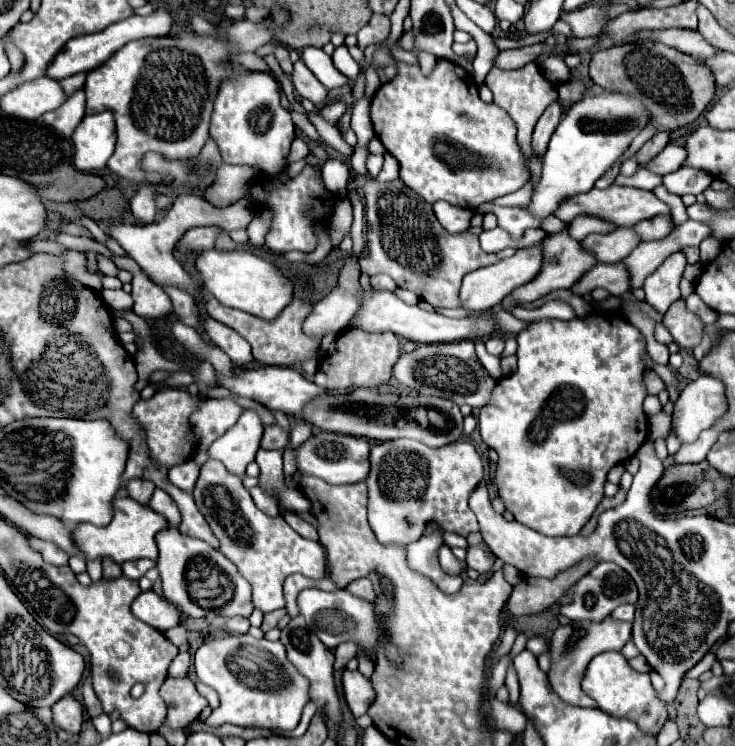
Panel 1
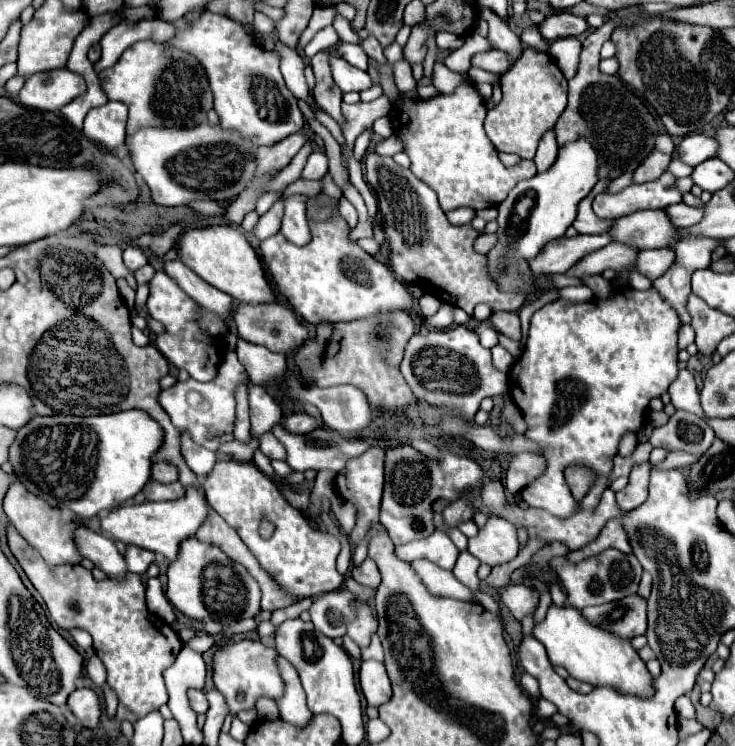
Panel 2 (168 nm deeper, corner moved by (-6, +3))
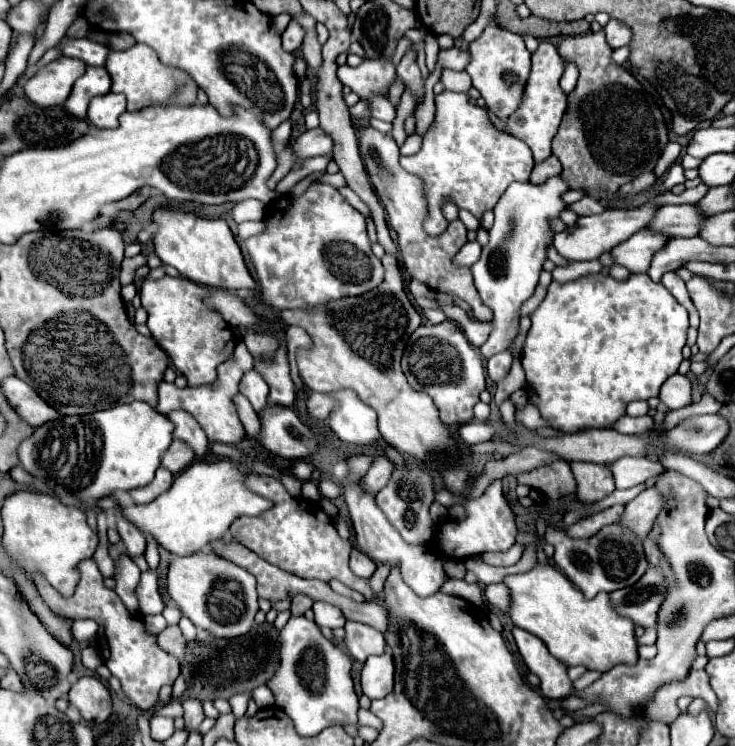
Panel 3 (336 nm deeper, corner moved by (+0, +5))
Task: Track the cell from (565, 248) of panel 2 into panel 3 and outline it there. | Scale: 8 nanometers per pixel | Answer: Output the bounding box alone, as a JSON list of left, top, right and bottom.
[554,204,660,260]

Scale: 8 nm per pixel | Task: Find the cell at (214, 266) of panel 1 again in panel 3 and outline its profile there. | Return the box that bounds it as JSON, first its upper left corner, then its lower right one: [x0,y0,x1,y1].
[152,208,256,290]

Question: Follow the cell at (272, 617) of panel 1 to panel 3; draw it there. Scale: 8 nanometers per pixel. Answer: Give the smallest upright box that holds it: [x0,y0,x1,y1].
[290,594,314,614]

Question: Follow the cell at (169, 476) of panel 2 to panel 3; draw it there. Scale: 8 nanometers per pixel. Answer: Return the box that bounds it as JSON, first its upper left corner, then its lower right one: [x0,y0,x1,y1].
[162,438,196,474]

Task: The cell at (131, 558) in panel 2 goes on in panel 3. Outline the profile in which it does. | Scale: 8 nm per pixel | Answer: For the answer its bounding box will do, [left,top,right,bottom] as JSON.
[116,508,146,556]

